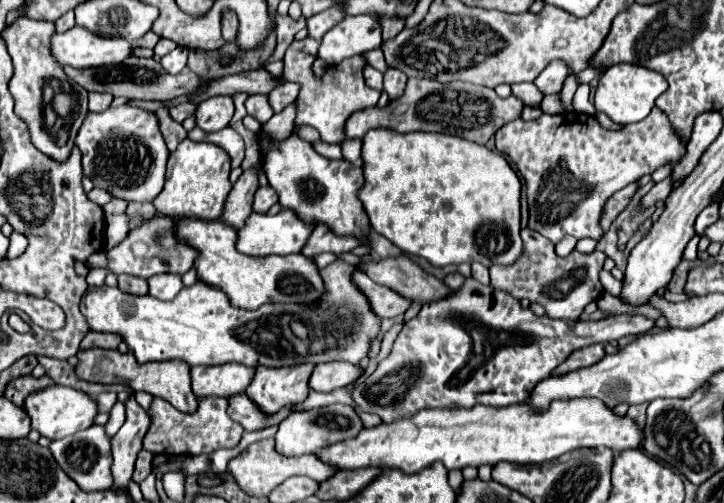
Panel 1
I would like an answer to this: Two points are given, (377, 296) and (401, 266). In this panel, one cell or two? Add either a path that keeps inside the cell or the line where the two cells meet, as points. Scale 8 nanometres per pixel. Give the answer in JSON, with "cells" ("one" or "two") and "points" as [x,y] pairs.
{"cells":"two","points":[[359,266],[376,283],[379,283],[380,285],[385,285],[386,287],[393,289],[402,297],[407,298],[407,300],[411,303]]}

